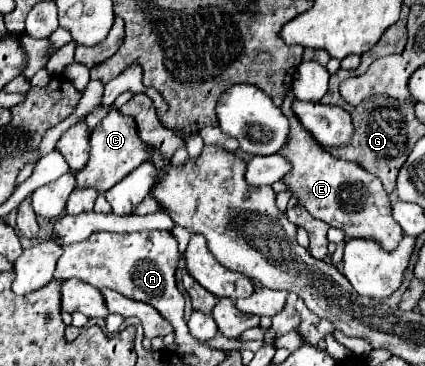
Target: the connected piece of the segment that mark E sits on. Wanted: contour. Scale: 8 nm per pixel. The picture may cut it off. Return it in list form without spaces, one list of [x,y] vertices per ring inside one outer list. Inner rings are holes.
[[[290,88],[280,106],[290,120],[290,142],[286,148],[282,148],[282,152],[278,152],[292,166],[290,174],[282,178],[282,182],[288,186],[288,192],[314,218],[342,228],[348,238],[374,238],[374,242],[378,242],[384,250],[396,250],[404,234],[390,214],[390,194],[386,194],[382,182],[378,182],[378,176],[362,170],[360,166],[356,166],[356,162],[334,158],[328,150],[324,150],[312,138],[312,134],[308,134],[308,130],[298,124],[298,118],[292,112],[294,100],[296,98]]]

